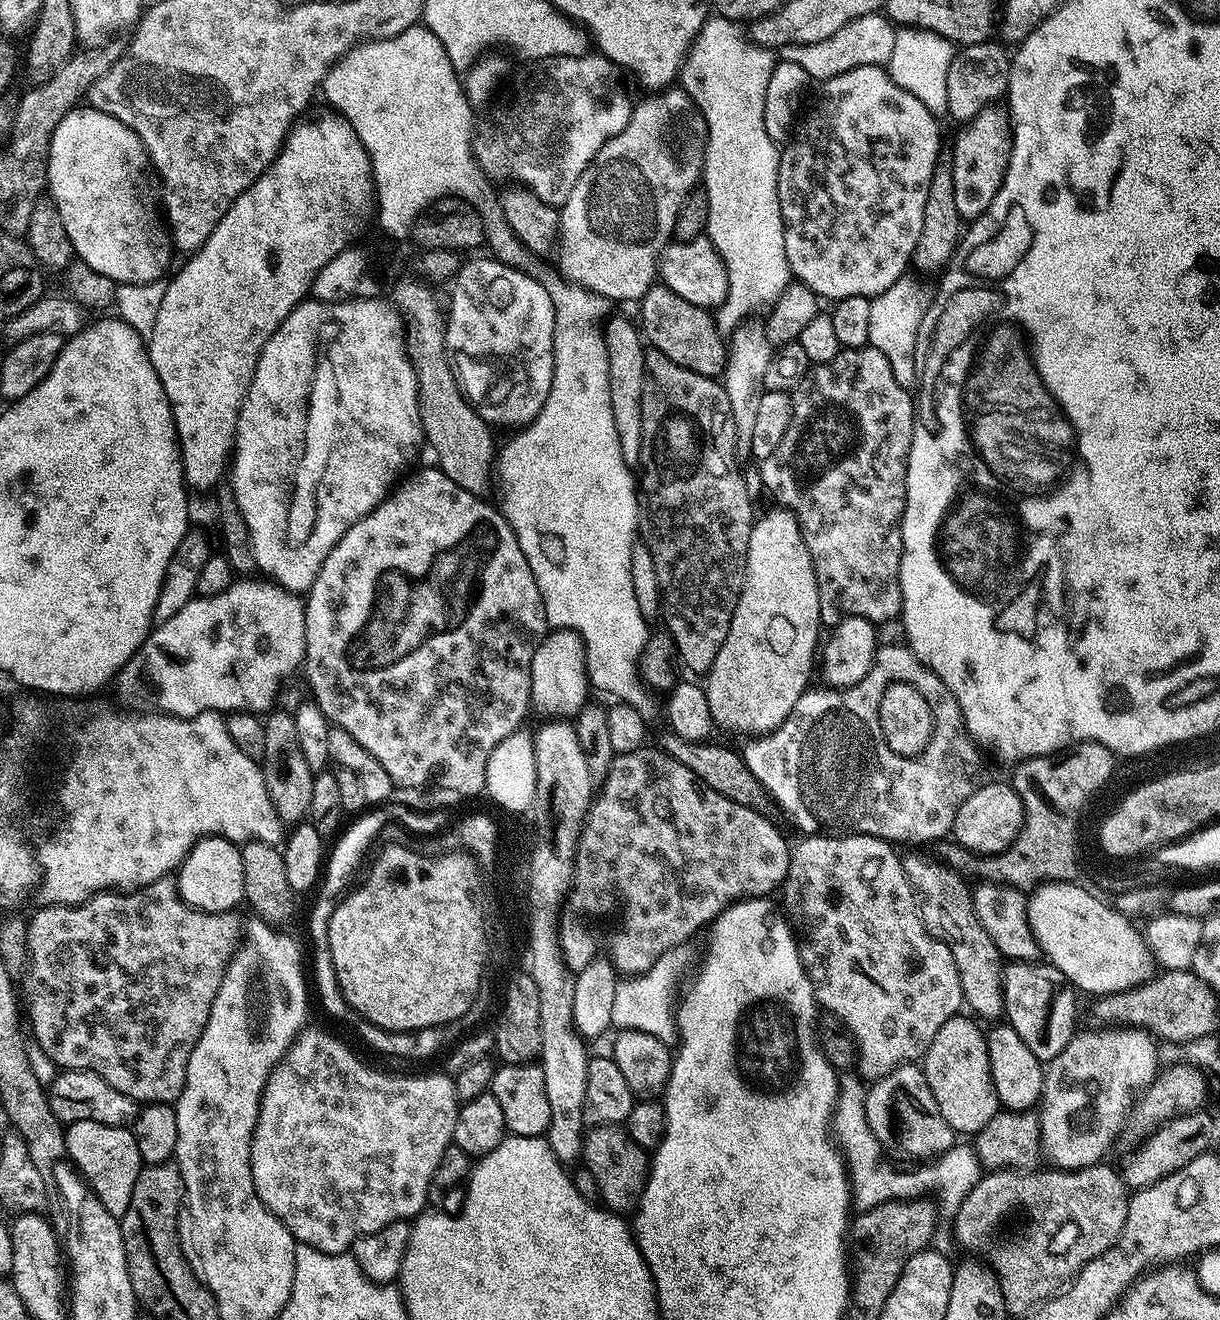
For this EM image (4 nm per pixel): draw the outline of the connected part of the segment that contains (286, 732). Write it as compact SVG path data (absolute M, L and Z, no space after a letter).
M283 710L273 711L264 720L264 729L266 730L266 754L262 767L266 794L270 794L270 802L278 814L280 823L285 826L295 826L307 817L310 810L310 797L314 791L314 774L310 766L306 766L306 758L302 758L302 746L298 746L296 717L293 713Z

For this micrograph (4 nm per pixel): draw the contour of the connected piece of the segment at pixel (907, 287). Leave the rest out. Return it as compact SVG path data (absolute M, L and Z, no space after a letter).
M905 274L892 283L885 292L879 292L878 295L871 297L871 301L868 344L886 354L886 362L890 362L890 370L894 370L898 386L909 390L915 389L918 384L918 345L922 340L920 327L923 324L925 327L926 317L930 312L930 292L924 289L922 281L915 280L912 274Z

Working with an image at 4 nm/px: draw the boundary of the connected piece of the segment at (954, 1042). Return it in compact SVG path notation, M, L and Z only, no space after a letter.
M957 1014L942 1022L942 1030L934 1034L934 1042L922 1057L924 1077L942 1110L942 1118L957 1134L975 1134L1001 1111L1002 1105L994 1090L994 1078L990 1074L990 1054L985 1029L971 1015Z

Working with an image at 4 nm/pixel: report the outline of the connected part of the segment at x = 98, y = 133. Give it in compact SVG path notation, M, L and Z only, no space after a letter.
M77 106L54 130L48 151L47 191L58 206L58 214L62 214L73 253L117 285L154 283L165 275L172 260L174 245L158 207L157 193L152 193L152 184L154 188L144 143L118 118L91 106Z

